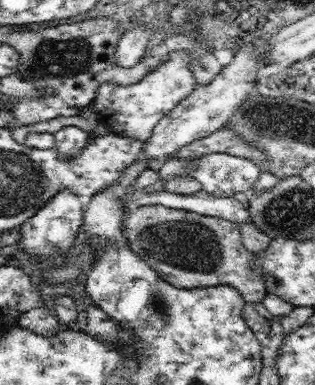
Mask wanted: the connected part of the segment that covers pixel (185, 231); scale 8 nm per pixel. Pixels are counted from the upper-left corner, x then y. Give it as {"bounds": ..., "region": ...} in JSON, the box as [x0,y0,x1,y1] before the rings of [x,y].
{"bounds":[124,204,268,303],"region":[[[162,204],[126,208],[124,235],[128,245],[169,284],[178,289],[227,285],[237,288],[246,303],[261,303],[268,293],[263,273],[253,269],[253,253],[242,243],[239,223]]]}

